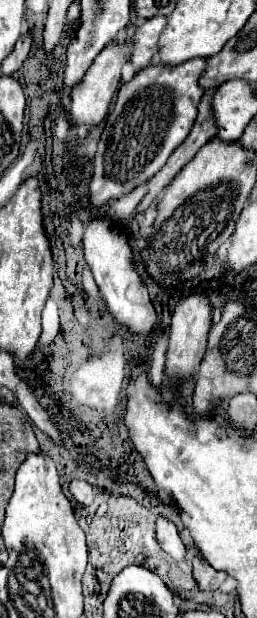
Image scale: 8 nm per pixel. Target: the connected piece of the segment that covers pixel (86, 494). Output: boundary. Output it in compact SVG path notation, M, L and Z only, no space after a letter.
M73 479L71 485L69 485L69 491L79 505L91 505L93 499L95 499L93 487L87 481L81 481L81 479Z

